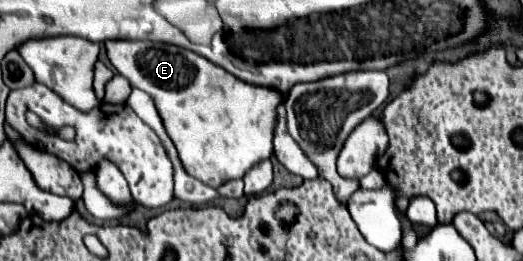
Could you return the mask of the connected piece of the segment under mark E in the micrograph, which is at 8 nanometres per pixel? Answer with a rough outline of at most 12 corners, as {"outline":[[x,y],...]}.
{"outline":[[143,40],[107,56],[211,188],[273,156],[285,96]]}

